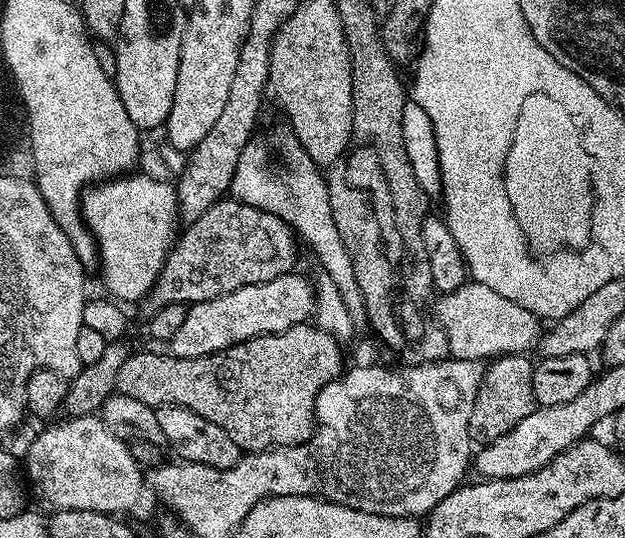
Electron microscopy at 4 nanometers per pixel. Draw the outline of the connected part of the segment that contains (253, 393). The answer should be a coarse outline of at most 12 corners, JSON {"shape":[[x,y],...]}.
{"shape":[[313,322],[195,359],[135,350],[116,391],[220,425],[307,443],[344,370]]}

